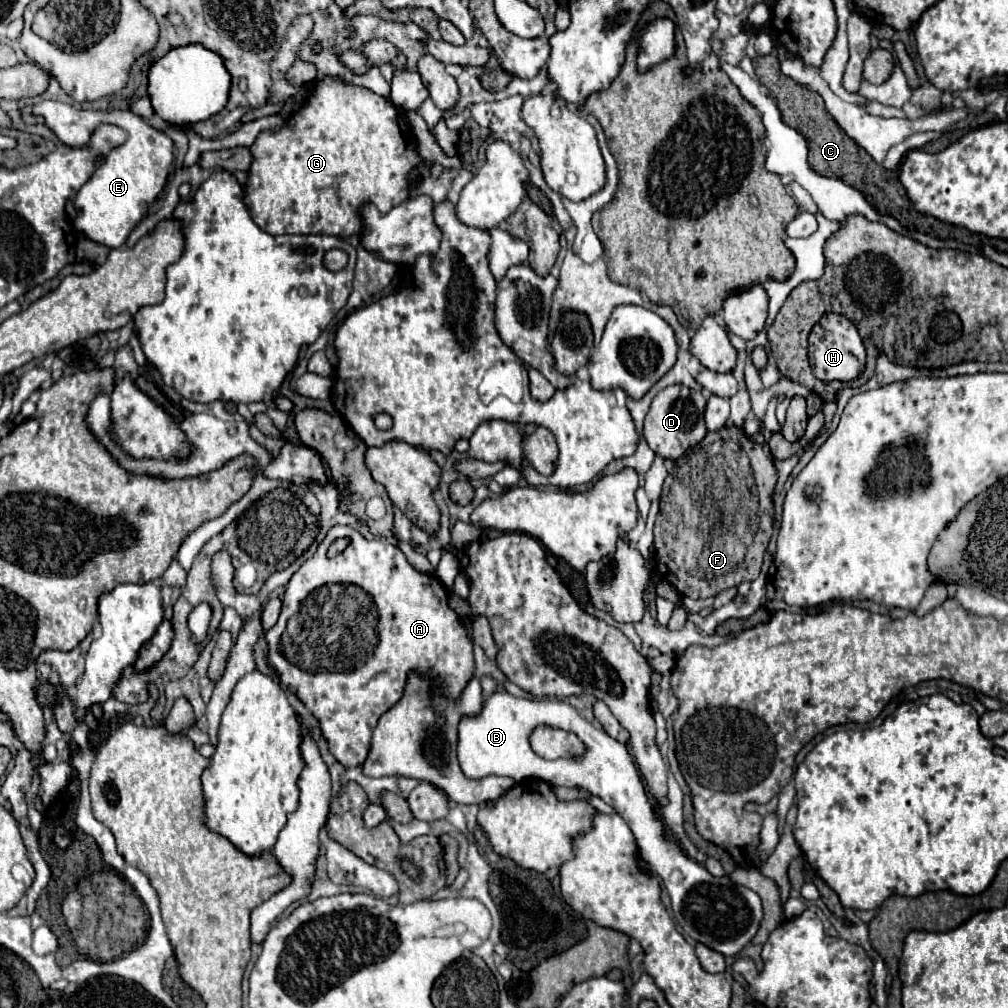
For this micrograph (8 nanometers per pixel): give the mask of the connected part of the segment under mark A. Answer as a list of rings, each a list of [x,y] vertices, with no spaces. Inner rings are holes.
[[[334,526],[316,554],[290,578],[282,600],[282,614],[266,632],[266,642],[272,674],[316,716],[330,752],[346,768],[360,766],[366,754],[370,754],[370,734],[378,718],[402,698],[410,670],[414,674],[426,674],[434,682],[434,694],[450,694],[450,698],[458,698],[466,682],[474,678],[472,642],[458,614],[448,606],[446,586],[436,576],[418,572],[398,546],[382,540],[366,540],[350,526]],[[338,538],[350,538],[350,544],[344,552],[328,558],[326,552]],[[444,666],[446,676],[432,676]]]

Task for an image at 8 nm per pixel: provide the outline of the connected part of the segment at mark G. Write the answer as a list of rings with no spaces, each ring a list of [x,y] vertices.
[[[324,78],[324,80],[318,82],[308,106],[304,106],[294,116],[292,124],[286,122],[278,130],[260,132],[256,142],[250,146],[250,152],[252,152],[252,164],[250,164],[248,182],[246,182],[246,188],[244,188],[244,202],[246,202],[246,208],[250,210],[250,216],[254,218],[254,222],[262,230],[266,230],[268,234],[328,234],[328,236],[340,236],[340,238],[362,234],[364,232],[364,222],[362,222],[362,214],[360,214],[362,206],[374,204],[380,212],[390,212],[394,206],[398,206],[404,200],[408,200],[410,192],[416,190],[420,186],[420,180],[422,180],[422,178],[412,178],[412,172],[414,172],[414,168],[418,164],[424,162],[420,158],[420,154],[418,154],[418,144],[416,144],[416,138],[414,138],[412,130],[408,128],[402,112],[390,100],[386,100],[386,98],[366,90],[366,88],[346,86],[346,84],[334,82],[330,78]]]

